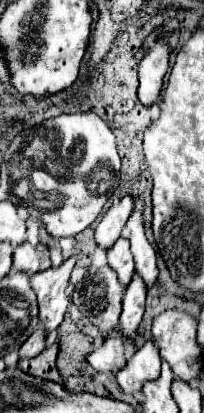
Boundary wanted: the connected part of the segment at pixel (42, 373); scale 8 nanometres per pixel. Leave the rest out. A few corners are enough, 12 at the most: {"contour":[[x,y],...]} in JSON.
{"contour":[[59,342],[35,358],[21,358],[19,368],[61,386],[57,370]]}

